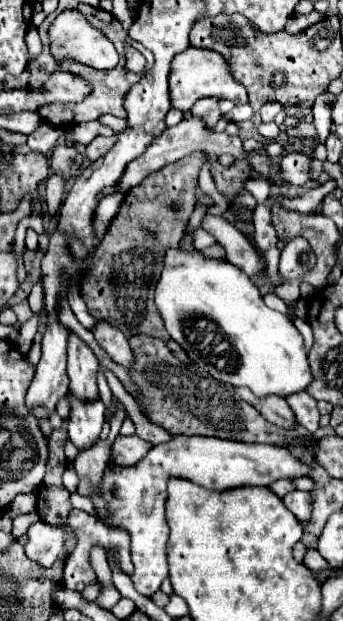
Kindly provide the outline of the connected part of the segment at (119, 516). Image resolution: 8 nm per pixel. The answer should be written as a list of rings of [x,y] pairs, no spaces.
[[[173,436],[169,442],[157,444],[133,466],[105,466],[99,486],[93,486],[91,480],[81,478],[77,492],[87,498],[97,494],[107,504],[105,524],[123,528],[131,536],[131,558],[135,572],[131,576],[135,590],[143,596],[153,596],[161,582],[167,576],[167,556],[165,544],[169,536],[169,526],[165,522],[165,500],[167,500],[167,478],[183,476],[197,484],[203,484],[211,490],[227,490],[233,486],[269,486],[275,480],[307,476],[313,470],[313,464],[301,462],[285,446],[273,444],[251,444],[237,440],[223,440],[215,436]]]

